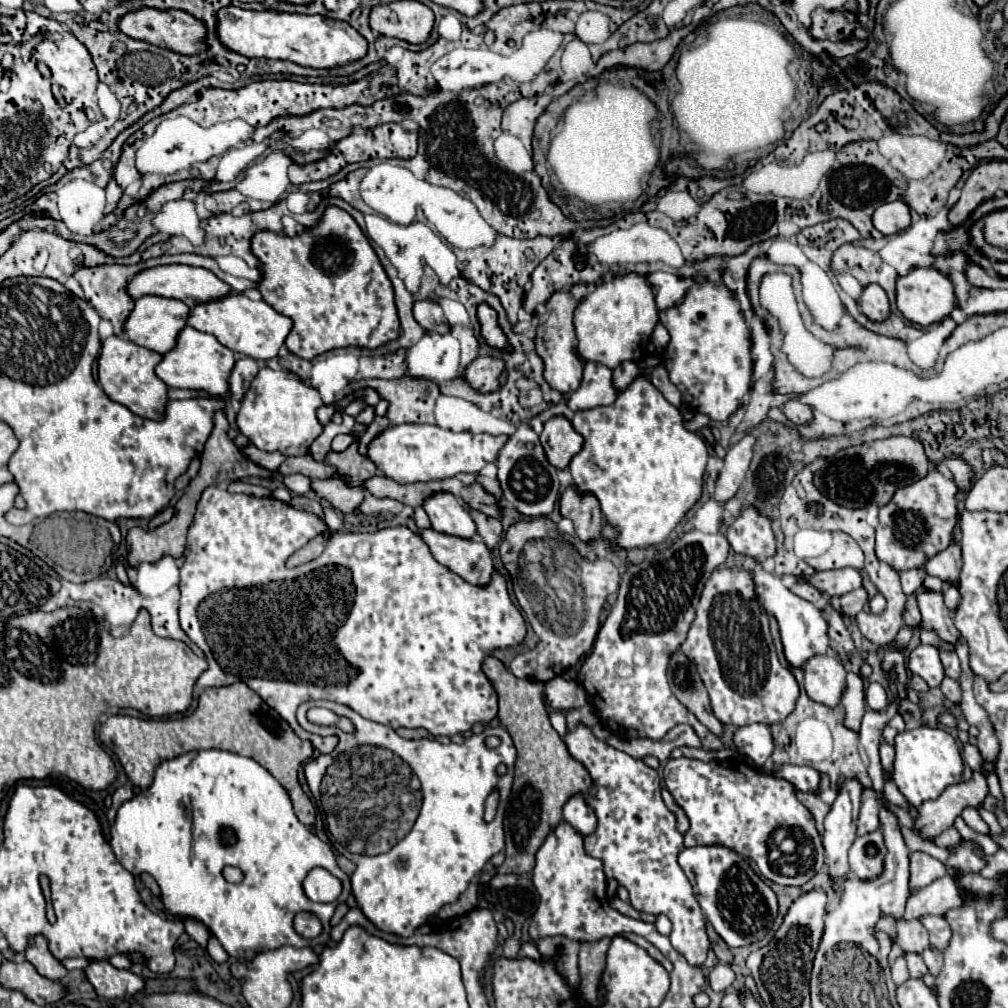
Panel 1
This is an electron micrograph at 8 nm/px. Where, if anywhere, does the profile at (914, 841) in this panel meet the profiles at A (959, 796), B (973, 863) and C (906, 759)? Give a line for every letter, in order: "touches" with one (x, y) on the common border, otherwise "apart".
A: touches (922, 836)
B: touches (947, 857)
C: apart

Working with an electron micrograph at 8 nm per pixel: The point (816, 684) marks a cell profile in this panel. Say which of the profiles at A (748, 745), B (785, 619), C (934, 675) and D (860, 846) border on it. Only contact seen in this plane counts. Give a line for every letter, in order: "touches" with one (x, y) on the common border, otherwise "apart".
A: apart
B: touches (813, 657)
C: apart
D: apart

